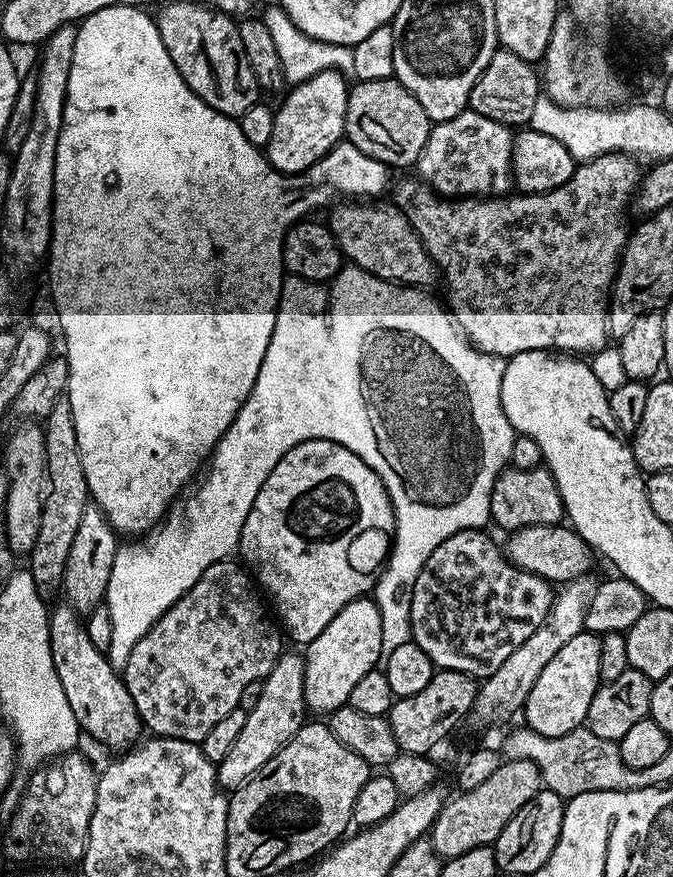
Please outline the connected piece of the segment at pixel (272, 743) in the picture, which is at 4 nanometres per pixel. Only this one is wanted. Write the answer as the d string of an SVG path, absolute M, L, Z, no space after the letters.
M281 655L270 670L270 674L264 677L258 691L260 697L253 702L252 708L247 709L248 728L261 736L260 745L256 748L257 756L252 757L251 750L246 746L247 743L241 742L236 745L233 756L222 758L222 762L216 769L216 776L220 780L221 788L225 790L241 788L252 775L262 770L262 766L266 766L266 762L270 762L270 758L274 758L274 754L278 754L278 750L282 750L285 742L291 740L300 725L305 723L303 655Z

